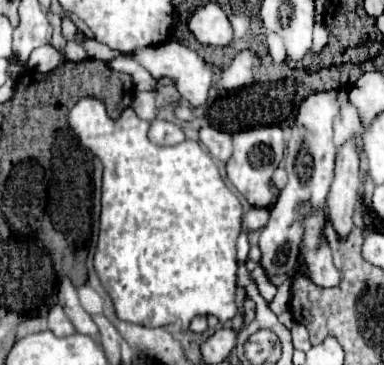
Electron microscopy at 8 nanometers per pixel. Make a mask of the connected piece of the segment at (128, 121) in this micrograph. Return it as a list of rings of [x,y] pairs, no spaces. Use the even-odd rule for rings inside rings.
[[[80,99],[74,109],[68,115],[68,123],[72,127],[72,131],[76,133],[76,137],[80,139],[80,143],[90,149],[104,165],[104,179],[102,179],[102,215],[100,215],[100,235],[98,235],[98,249],[94,255],[94,267],[96,267],[96,275],[102,283],[102,287],[108,291],[112,303],[114,303],[114,313],[118,319],[122,321],[130,321],[136,325],[146,325],[146,327],[164,327],[164,325],[172,325],[176,321],[182,323],[182,331],[188,331],[190,321],[196,315],[214,315],[218,317],[220,323],[230,321],[236,313],[236,239],[242,233],[242,205],[236,197],[236,193],[228,187],[228,183],[220,177],[220,171],[216,167],[216,163],[212,161],[212,157],[200,147],[198,141],[186,139],[178,145],[172,147],[160,147],[154,145],[152,141],[148,141],[148,123],[142,121],[138,115],[134,115],[132,107],[124,109],[122,115],[118,119],[110,119],[106,113],[106,107],[100,99]]]

